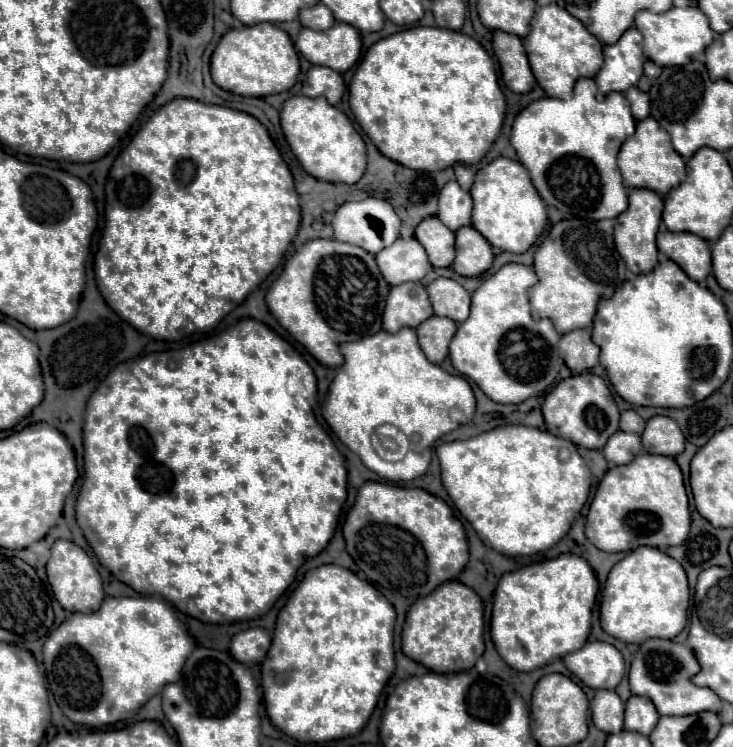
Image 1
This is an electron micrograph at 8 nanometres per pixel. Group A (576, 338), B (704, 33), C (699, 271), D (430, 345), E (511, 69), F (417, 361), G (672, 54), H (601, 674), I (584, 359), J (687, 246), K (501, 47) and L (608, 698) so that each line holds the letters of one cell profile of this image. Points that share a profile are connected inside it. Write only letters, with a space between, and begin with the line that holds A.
A I
B G
C J
D
E K
F
H
L

